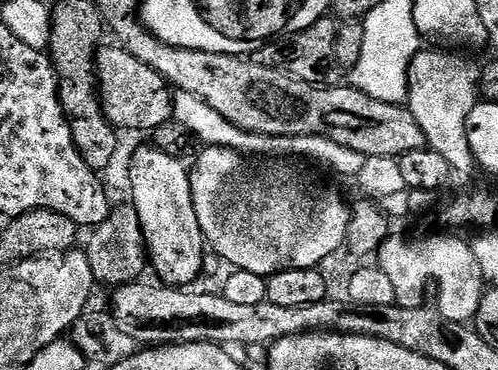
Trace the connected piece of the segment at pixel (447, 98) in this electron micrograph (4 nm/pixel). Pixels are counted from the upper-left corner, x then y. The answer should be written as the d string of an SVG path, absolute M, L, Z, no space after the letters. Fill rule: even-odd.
M426 51L417 54L409 70L408 111L415 123L419 123L428 146L439 151L460 176L469 174L477 167L471 138L471 118L474 107L479 103L482 72L480 64L477 66L457 53L445 53L440 57L437 53Z

